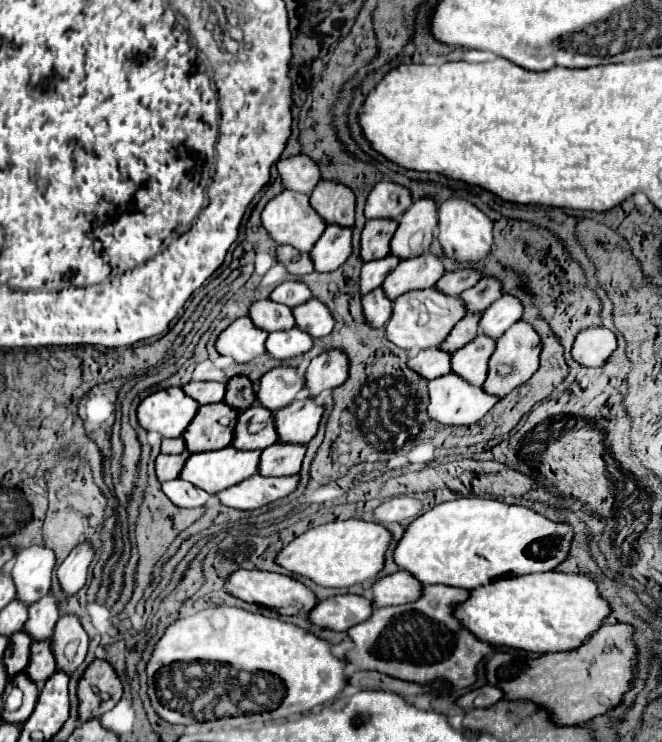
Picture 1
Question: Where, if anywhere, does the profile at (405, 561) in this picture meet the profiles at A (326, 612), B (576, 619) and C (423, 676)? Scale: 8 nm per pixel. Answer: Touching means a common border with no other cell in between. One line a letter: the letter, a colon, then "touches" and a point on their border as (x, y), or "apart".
A: apart
B: touches (513, 576)
C: touches (447, 585)

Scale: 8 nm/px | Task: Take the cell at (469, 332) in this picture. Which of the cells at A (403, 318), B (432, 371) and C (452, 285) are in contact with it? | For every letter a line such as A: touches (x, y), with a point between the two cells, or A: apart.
A: touches (453, 328)
B: touches (445, 350)
C: apart

